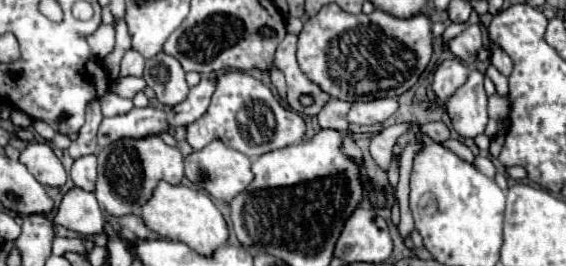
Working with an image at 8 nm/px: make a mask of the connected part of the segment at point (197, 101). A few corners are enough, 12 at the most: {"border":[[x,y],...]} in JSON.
{"border":[[202,77],[190,95],[166,115],[168,125],[202,117],[214,95],[216,79]]}

